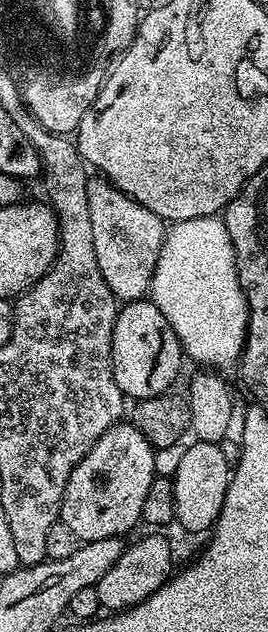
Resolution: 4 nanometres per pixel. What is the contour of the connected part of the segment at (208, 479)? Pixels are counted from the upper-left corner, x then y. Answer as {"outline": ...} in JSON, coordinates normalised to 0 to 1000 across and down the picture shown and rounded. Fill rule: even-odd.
{"outline":[[[728,696],[672,718],[668,729],[653,734],[653,747],[638,753],[653,829],[698,842],[784,843],[825,813],[869,745],[854,728],[847,734],[847,722],[832,712],[821,704]]]}

